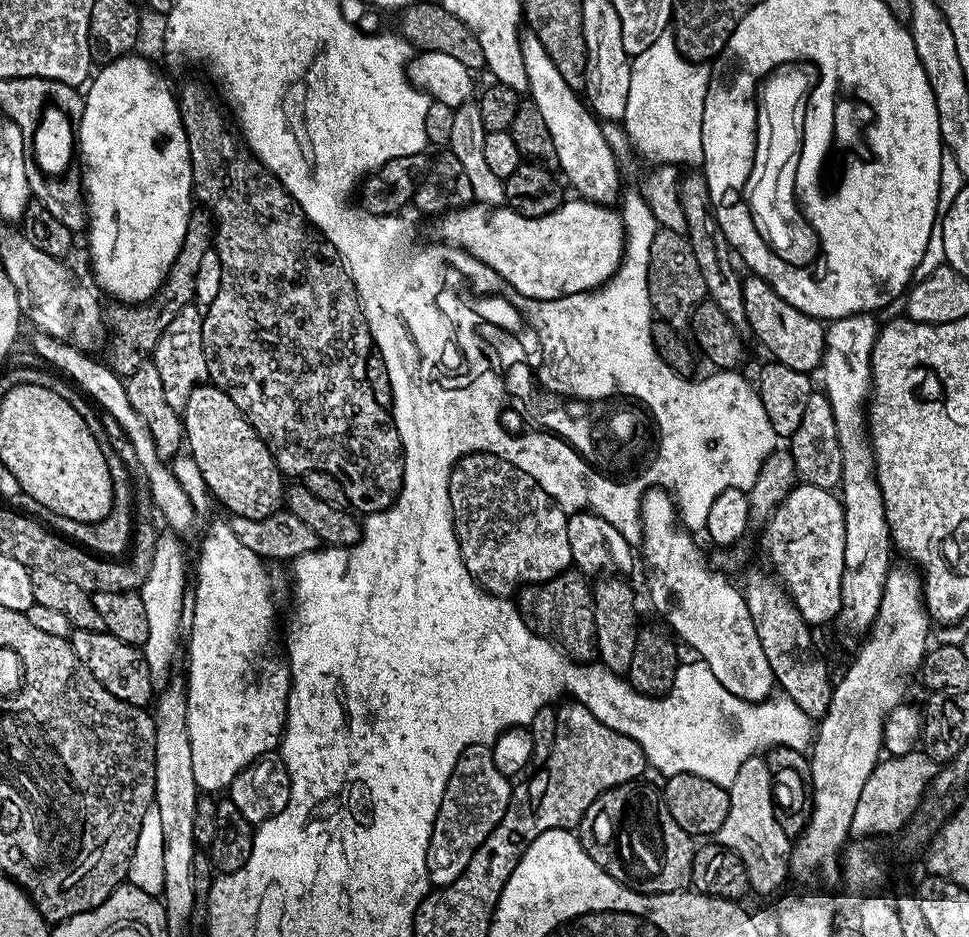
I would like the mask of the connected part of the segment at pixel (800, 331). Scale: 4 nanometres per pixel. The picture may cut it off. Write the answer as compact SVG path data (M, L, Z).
M752 274L742 283L742 302L746 306L747 327L752 328L760 344L777 364L790 366L790 370L815 373L824 359L825 325L802 310L790 306L762 277Z

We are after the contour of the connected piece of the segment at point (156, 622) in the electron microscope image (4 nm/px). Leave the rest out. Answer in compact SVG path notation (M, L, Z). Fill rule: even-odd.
M161 546L154 550L154 566L150 566L150 578L146 578L146 582L140 587L139 594L146 606L146 626L148 627L146 642L142 646L144 661L153 681L164 682L169 679L170 673L173 671L173 669L171 670L172 659L176 656L176 638L180 634L180 611L183 608L185 611L186 608L186 596L184 600L184 552L182 549Z

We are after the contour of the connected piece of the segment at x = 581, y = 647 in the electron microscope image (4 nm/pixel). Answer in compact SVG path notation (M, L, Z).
M569 570L546 584L521 587L514 603L528 629L556 645L565 656L571 656L577 662L592 662L597 659L592 584L585 573Z

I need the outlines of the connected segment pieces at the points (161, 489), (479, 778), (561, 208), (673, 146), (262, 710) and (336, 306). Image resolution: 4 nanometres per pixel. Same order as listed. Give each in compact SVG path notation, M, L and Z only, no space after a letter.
M39 330L33 331L31 334L33 335L33 350L42 359L57 364L86 395L93 396L108 411L109 418L128 435L128 440L132 443L132 452L136 455L136 460L140 463L145 478L148 479L148 488L152 491L152 500L156 503L157 510L164 515L165 522L176 532L190 531L192 523L196 520L196 512L192 509L192 500L188 497L187 490L180 485L179 478L163 464L165 461L162 459L162 453L156 449L156 443L150 434L150 428L146 426L146 422L142 422L138 410L134 410L134 406L130 406L125 381L101 361L100 365L98 361L91 360L88 357L91 355L87 351L65 342L61 337L55 334L45 334Z
M472 744L456 759L428 843L426 866L429 885L444 888L454 882L462 870L466 870L470 858L474 858L474 850L486 842L494 826L498 826L506 814L508 805L513 803L512 784L513 781L494 766L491 747Z
M579 198L565 199L552 213L542 217L523 217L510 207L492 207L473 202L455 212L439 217L439 239L443 243L468 252L478 262L486 262L490 270L502 274L518 294L535 300L557 300L570 294L590 292L605 284L620 268L624 259L624 224L615 207L595 204Z
M671 31L663 32L642 54L631 57L631 66L630 92L622 119L631 147L651 162L683 165L684 155L699 153L702 146L702 110L708 97L709 67L681 55Z
M231 523L212 524L204 541L200 544L200 557L196 560L196 597L191 597L192 633L188 636L188 672L186 671L186 687L188 689L188 709L186 710L186 726L190 738L190 759L194 764L194 782L197 789L204 794L223 793L234 782L234 778L248 764L254 763L260 756L275 753L279 749L284 735L284 722L288 719L288 692L292 689L290 664L282 655L282 644L276 641L276 608L272 605L272 588L268 585L268 572L265 561L250 550L234 534Z
M188 80L178 88L180 117L186 130L186 142L192 163L192 191L195 199L199 203L201 200L205 204L201 205L214 214L214 251L218 254L218 262L222 262L222 290L218 290L218 298L207 304L203 313L202 346L206 350L208 380L223 390L234 402L234 406L238 406L238 410L244 412L245 418L266 442L285 477L302 478L308 472L322 470L338 478L338 482L342 482L342 490L346 490L348 503L357 513L385 512L396 502L396 495L404 485L404 447L398 438L398 430L392 422L389 409L385 405L383 408L376 401L376 396L372 393L372 384L368 381L368 351L371 353L374 345L364 317L364 307L360 304L360 295L356 292L348 269L334 250L334 246L314 234L296 199L286 191L280 179L256 157L255 151L250 150L249 145L244 143L225 105L217 100L212 97L212 92L206 85L199 84L196 80Z

